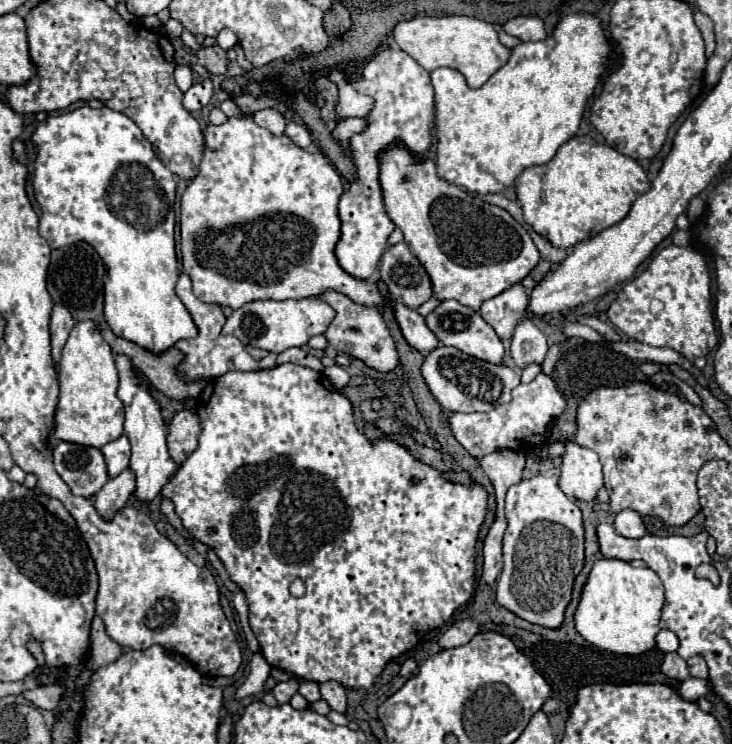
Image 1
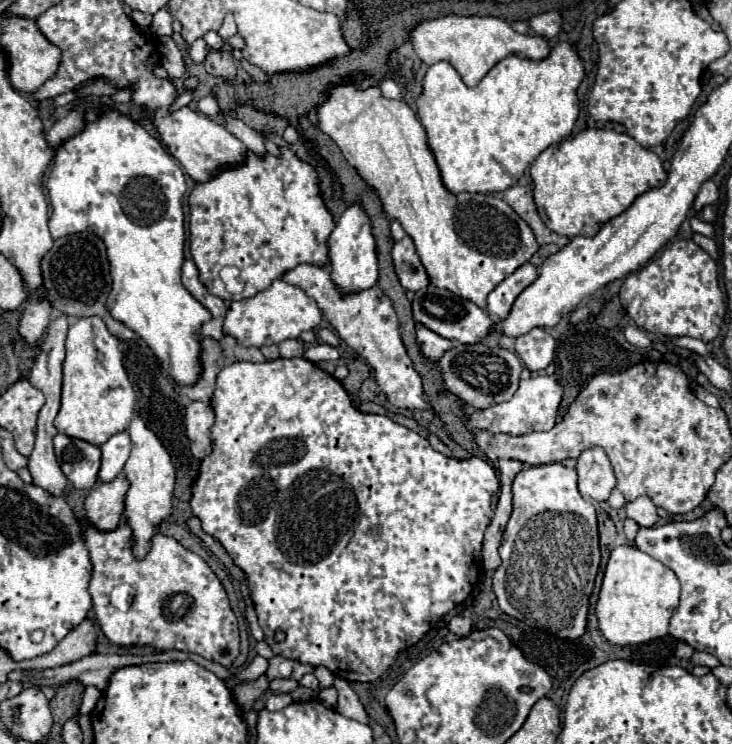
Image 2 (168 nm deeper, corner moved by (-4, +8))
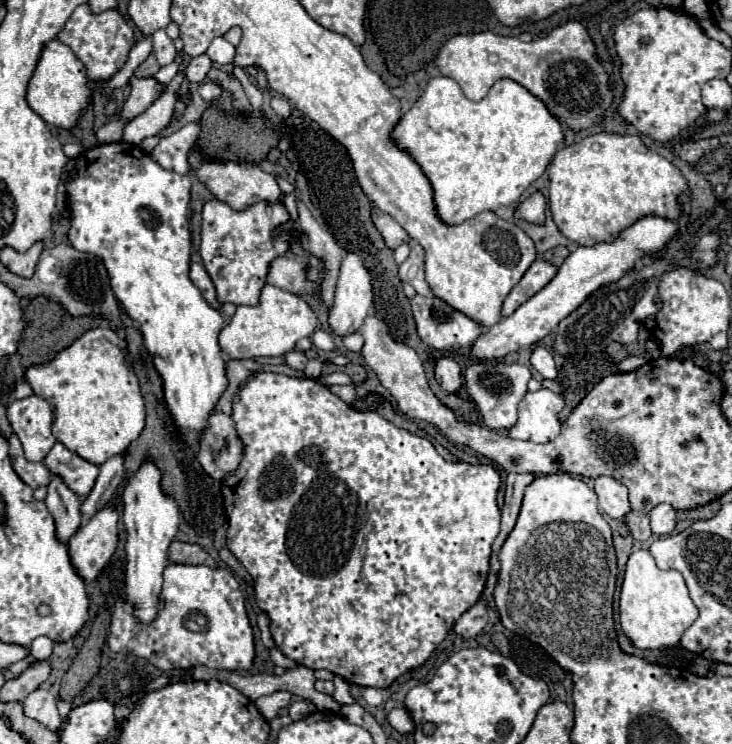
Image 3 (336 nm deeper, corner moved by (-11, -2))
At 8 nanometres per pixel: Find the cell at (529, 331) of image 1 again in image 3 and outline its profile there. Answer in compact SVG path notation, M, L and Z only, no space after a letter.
M541 346L533 348L531 364L541 372L543 378L551 378L551 380L557 378L557 368L555 368L555 362L553 362L553 356L551 356L549 350L545 350Z

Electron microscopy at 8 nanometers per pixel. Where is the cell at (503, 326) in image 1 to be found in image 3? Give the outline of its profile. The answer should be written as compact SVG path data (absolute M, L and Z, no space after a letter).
M535 260L525 276L519 280L519 284L509 292L509 296L503 302L503 316L513 314L523 302L527 302L533 294L537 294L545 284L553 280L557 274L557 266L547 260Z

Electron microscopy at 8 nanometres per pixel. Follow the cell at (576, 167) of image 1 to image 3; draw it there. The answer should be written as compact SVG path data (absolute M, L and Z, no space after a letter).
M591 134L581 142L559 150L549 168L549 206L555 224L569 240L579 246L593 246L599 242L613 242L619 234L645 216L661 216L665 220L677 220L683 212L679 196L689 190L681 170L667 158L651 152L639 136L619 134Z

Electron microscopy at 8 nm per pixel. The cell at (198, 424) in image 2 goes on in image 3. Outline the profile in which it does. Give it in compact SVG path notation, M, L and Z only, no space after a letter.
M213 412L209 426L201 436L201 446L197 452L199 464L211 478L223 480L239 468L241 458L243 442L237 434L233 418L223 412Z

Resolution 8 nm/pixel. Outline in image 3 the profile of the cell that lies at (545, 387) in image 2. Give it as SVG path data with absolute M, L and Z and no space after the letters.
M541 388L539 392L529 392L519 404L519 420L509 430L509 436L533 442L555 440L561 428L557 414L563 406L563 396L557 396L547 388Z

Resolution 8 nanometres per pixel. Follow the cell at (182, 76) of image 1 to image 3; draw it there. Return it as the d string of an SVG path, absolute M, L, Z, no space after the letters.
M157 30L157 32L151 36L151 40L153 40L153 52L155 52L155 56L157 56L157 62L159 62L161 66L171 64L173 58L177 56L177 50L175 50L175 46L173 46L173 40L165 34L165 30Z

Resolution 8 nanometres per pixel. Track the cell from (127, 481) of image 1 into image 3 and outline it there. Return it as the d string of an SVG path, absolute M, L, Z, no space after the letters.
M103 508L85 526L81 526L75 538L67 544L71 564L85 584L95 582L109 564L117 548L117 522L119 512Z

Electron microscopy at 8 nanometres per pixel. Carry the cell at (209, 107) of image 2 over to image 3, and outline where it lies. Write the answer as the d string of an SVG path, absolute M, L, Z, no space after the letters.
M199 122L183 126L171 136L161 138L159 144L151 150L151 158L165 170L187 174L189 172L187 156L191 150L191 142L195 142L195 134L199 134Z

